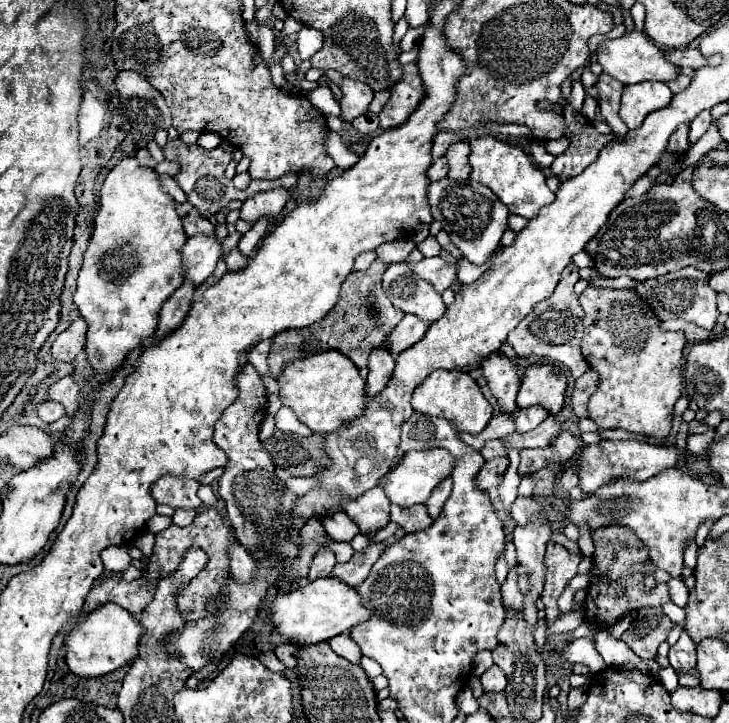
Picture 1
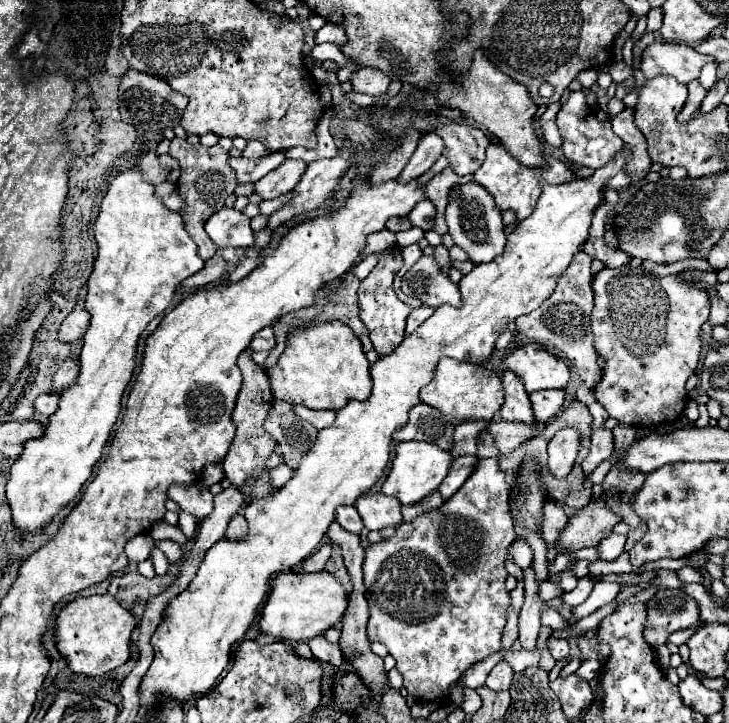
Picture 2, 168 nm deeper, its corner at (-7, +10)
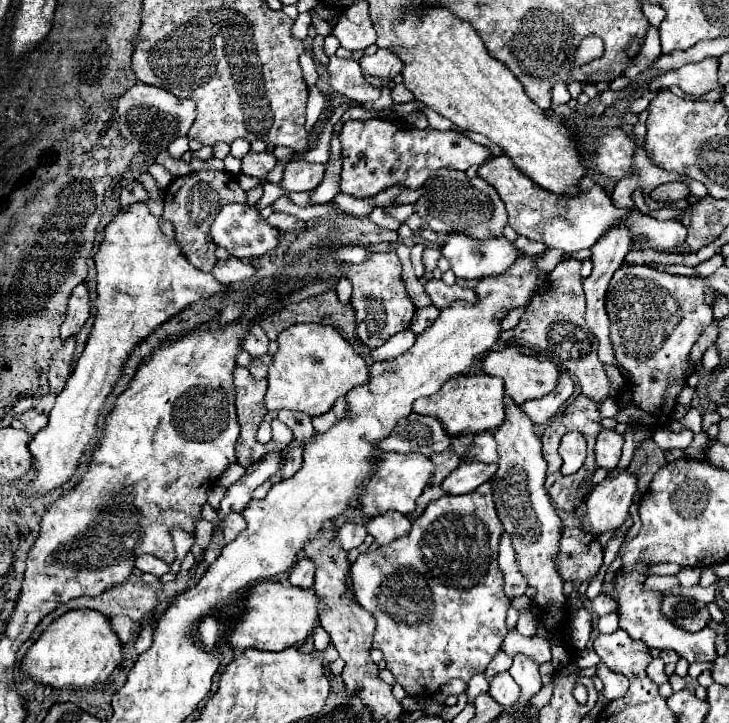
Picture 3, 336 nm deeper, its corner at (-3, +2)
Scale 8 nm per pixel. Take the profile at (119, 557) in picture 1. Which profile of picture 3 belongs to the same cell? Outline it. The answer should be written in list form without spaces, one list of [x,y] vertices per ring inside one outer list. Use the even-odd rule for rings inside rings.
[[[140,555],[136,561],[134,561],[136,569],[144,571],[144,573],[152,573],[156,577],[162,577],[164,573],[170,571],[170,565],[168,563],[162,563],[162,559],[156,559],[152,555]]]

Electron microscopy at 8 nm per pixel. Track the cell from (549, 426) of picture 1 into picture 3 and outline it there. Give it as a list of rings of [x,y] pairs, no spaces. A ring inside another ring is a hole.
[[[488,431],[476,433],[474,435],[474,441],[470,445],[470,453],[462,461],[464,463],[472,463],[472,461],[488,461],[488,463],[494,463],[494,461],[498,461],[494,435],[488,433]]]

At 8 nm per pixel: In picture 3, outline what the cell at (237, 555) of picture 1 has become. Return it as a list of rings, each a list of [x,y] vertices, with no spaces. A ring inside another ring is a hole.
[[[228,513],[224,519],[222,519],[222,531],[224,531],[224,537],[226,537],[226,543],[234,541],[236,535],[240,531],[244,531],[246,527],[246,521],[240,513]]]

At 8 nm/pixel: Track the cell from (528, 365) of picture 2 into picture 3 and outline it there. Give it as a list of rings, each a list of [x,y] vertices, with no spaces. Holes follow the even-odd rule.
[[[506,347],[502,351],[490,351],[484,361],[482,361],[482,371],[488,375],[496,375],[504,379],[504,387],[506,387],[506,395],[516,403],[524,403],[528,399],[538,399],[544,397],[546,393],[550,393],[556,387],[558,381],[558,367],[544,359],[544,357],[532,357],[532,355],[524,355],[520,353],[518,347]]]

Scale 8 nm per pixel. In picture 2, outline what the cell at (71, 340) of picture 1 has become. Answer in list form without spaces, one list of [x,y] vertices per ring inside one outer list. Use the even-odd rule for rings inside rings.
[[[82,287],[74,311],[72,311],[72,313],[66,317],[66,321],[62,321],[62,325],[60,325],[58,339],[60,339],[62,343],[74,343],[74,341],[78,341],[80,337],[84,337],[84,333],[86,333],[86,329],[88,329],[88,325],[90,325],[90,315],[88,315],[88,311],[84,309],[84,295],[86,295],[86,289]]]

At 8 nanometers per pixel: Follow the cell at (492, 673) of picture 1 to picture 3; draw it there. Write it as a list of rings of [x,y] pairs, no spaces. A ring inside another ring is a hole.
[[[500,673],[498,677],[494,677],[492,683],[490,683],[490,691],[488,693],[502,707],[514,705],[518,701],[518,697],[520,697],[520,689],[518,689],[516,681],[510,677],[510,673]]]

